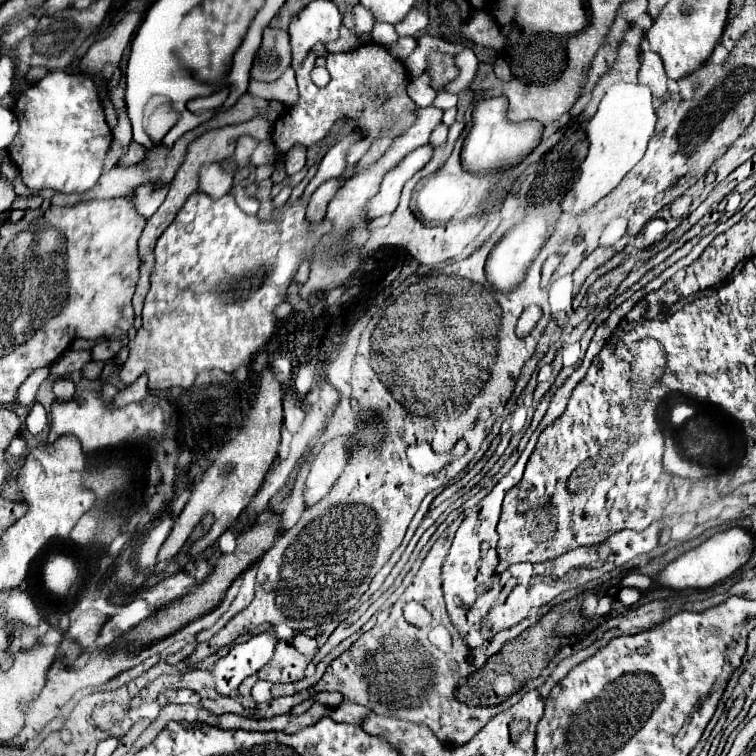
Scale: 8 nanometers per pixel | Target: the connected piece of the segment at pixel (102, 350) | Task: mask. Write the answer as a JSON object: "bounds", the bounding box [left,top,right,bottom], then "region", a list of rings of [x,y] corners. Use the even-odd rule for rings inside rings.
{"bounds":[92,342,118,360],"region":[[[98,342],[94,348],[92,348],[92,358],[94,360],[110,360],[114,358],[118,352],[118,342]]]}

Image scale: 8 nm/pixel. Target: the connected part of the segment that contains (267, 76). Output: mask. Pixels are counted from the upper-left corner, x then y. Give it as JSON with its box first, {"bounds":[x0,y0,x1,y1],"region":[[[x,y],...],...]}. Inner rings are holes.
{"bounds":[250,26,292,82],"region":[[[272,26],[264,28],[260,50],[254,58],[250,76],[260,82],[272,82],[284,74],[292,62],[290,36],[286,30],[276,30]]]}

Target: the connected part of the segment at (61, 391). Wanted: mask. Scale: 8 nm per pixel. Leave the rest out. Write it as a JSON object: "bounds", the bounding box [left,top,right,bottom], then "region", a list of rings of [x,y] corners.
{"bounds":[54,380,76,402],"region":[[[58,380],[54,384],[54,396],[56,396],[56,402],[70,402],[70,398],[74,396],[76,388],[74,388],[74,382],[72,380]]]}

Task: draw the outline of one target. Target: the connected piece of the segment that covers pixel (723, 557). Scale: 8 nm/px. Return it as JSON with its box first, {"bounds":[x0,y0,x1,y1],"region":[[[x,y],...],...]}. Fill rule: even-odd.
{"bounds":[654,528,754,590],"region":[[[730,528],[724,532],[714,534],[710,540],[702,542],[700,546],[692,548],[690,552],[678,556],[674,562],[670,562],[664,570],[660,570],[654,578],[654,584],[672,588],[672,590],[684,590],[684,588],[710,588],[716,582],[728,578],[734,570],[744,566],[752,554],[754,538],[750,532],[742,528]]]}

